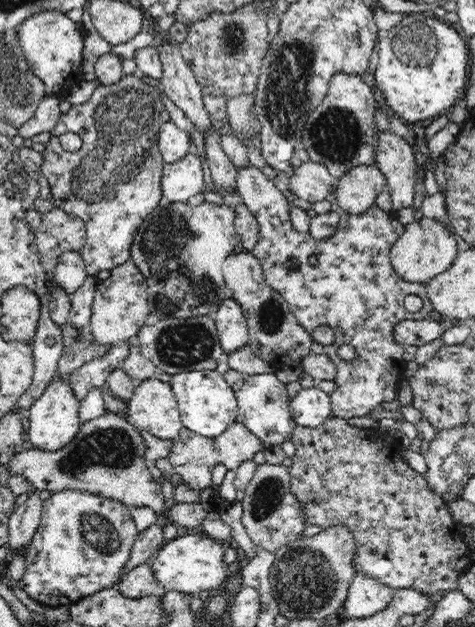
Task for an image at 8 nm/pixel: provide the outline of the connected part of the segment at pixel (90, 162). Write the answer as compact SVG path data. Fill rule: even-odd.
M137 70L132 72L131 74L124 74L121 77L119 82L115 82L115 84L105 85L97 85L91 98L87 100L87 102L83 102L83 104L71 105L69 110L65 113L62 113L59 116L59 120L55 125L55 129L51 131L51 138L44 144L44 150L41 152L40 164L38 166L38 170L42 176L44 176L49 185L50 193L55 202L55 206L59 209L63 209L65 213L69 214L69 216L77 217L83 220L86 228L86 241L82 246L82 250L80 255L83 257L86 273L88 276L97 277L99 272L102 270L112 269L127 260L130 260L130 252L131 252L131 242L133 242L133 238L135 236L135 232L137 232L137 228L139 228L139 224L159 206L162 190L161 190L161 180L162 180L162 172L164 167L164 160L159 152L157 146L157 139L161 126L161 117L160 114L165 110L165 106L162 103L161 95L164 94L164 89L161 86L161 82L158 81L158 85L153 85L151 83L146 83L143 79L147 77L144 73L140 73ZM71 132L78 134L83 143L81 148L77 151L67 151L61 147L59 143L59 138L63 136L63 134Z

